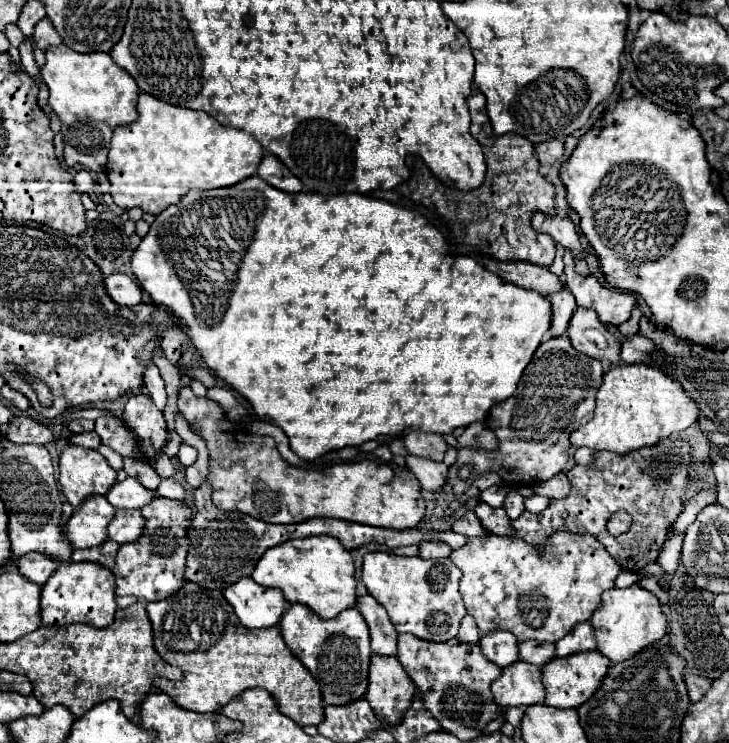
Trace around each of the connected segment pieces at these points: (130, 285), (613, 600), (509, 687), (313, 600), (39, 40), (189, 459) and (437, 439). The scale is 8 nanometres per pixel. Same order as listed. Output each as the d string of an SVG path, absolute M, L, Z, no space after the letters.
M114 272L106 278L106 290L110 298L120 306L134 306L142 302L142 292L138 284L122 272Z
M638 582L628 588L610 588L608 592L604 592L600 608L596 608L590 622L596 630L598 650L606 658L610 658L610 662L626 660L644 646L658 642L666 634L666 624L668 624L656 594L642 588Z
M518 660L504 668L502 676L492 682L492 694L496 704L508 706L532 706L544 702L544 686L540 682L540 666Z
M328 534L288 540L276 548L268 548L258 560L252 578L262 586L280 588L288 602L306 604L320 618L332 618L356 602L354 562L340 540Z
M48 18L40 20L40 24L36 24L34 40L36 40L36 44L38 44L42 50L46 50L46 48L50 48L50 46L60 46L60 44L62 44L60 36L56 34L56 30L52 28L52 22L50 22Z
M186 443L180 444L180 450L178 450L178 460L180 460L182 464L194 464L194 462L196 462L196 458L198 458L196 448Z
M420 430L409 432L400 440L404 443L408 454L416 454L416 456L432 458L432 460L442 460L448 448L448 444L444 442L440 434L428 434Z

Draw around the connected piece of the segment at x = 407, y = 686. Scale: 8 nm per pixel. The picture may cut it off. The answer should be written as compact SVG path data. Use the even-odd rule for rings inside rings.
M372 654L366 698L380 720L386 720L386 724L396 724L402 716L400 712L412 704L414 688L416 686L396 656Z

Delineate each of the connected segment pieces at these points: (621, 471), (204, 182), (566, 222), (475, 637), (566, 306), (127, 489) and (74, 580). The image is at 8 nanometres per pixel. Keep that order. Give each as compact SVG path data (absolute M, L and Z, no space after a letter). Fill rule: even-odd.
M668 436L662 442L656 442L656 446L640 448L628 454L594 452L592 464L574 466L568 470L572 490L566 500L550 500L548 508L538 514L524 510L522 516L510 524L514 534L530 544L542 544L550 534L558 530L592 534L604 544L604 548L618 560L624 570L638 572L650 560L658 558L668 528L682 512L688 500L688 486L694 480L692 468L694 460L690 444L680 436ZM618 510L624 510L632 516L632 526L620 536L610 536L606 532L606 522Z
M140 92L136 108L138 108L138 120L134 120L132 124L124 124L122 128L116 128L108 152L108 164L106 164L110 194L114 204L118 204L120 208L140 206L144 212L160 214L170 204L176 204L180 196L184 196L186 190L190 188L208 190L208 188L232 186L256 174L264 150L258 144L258 140L246 134L244 130L222 126L218 120L212 120L206 112L164 104L162 100L156 100L156 96L144 96L144 92Z
M534 212L532 216L532 226L536 232L546 232L554 238L554 242L562 244L564 248L568 248L574 256L580 254L580 236L576 232L574 222L564 216L544 216L544 212Z
M466 616L466 618L460 622L460 632L458 632L456 638L458 638L460 642L464 642L464 644L478 644L480 634L478 634L476 622L474 622L470 616Z
M562 284L560 292L554 292L552 296L546 296L552 304L552 328L550 332L554 336L560 336L566 332L568 322L576 310L576 300L572 296L572 292L568 292L568 286Z
M126 478L124 482L116 482L108 490L106 500L114 508L138 510L138 508L142 508L144 504L148 504L152 500L152 492L148 492L140 482L136 482L136 478Z
M68 562L58 564L56 572L42 586L40 614L42 624L68 626L68 624L90 624L94 628L106 628L112 624L116 614L116 594L114 594L114 572L100 568L100 564L88 562Z

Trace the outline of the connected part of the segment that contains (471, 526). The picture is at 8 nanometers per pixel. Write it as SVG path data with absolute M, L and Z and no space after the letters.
M472 510L464 512L462 516L458 516L458 518L454 520L452 532L464 534L464 536L468 536L468 538L472 538L472 536L486 536L486 534L488 534L488 532L482 528L482 524L478 522L478 518L476 518L476 514L474 514Z

